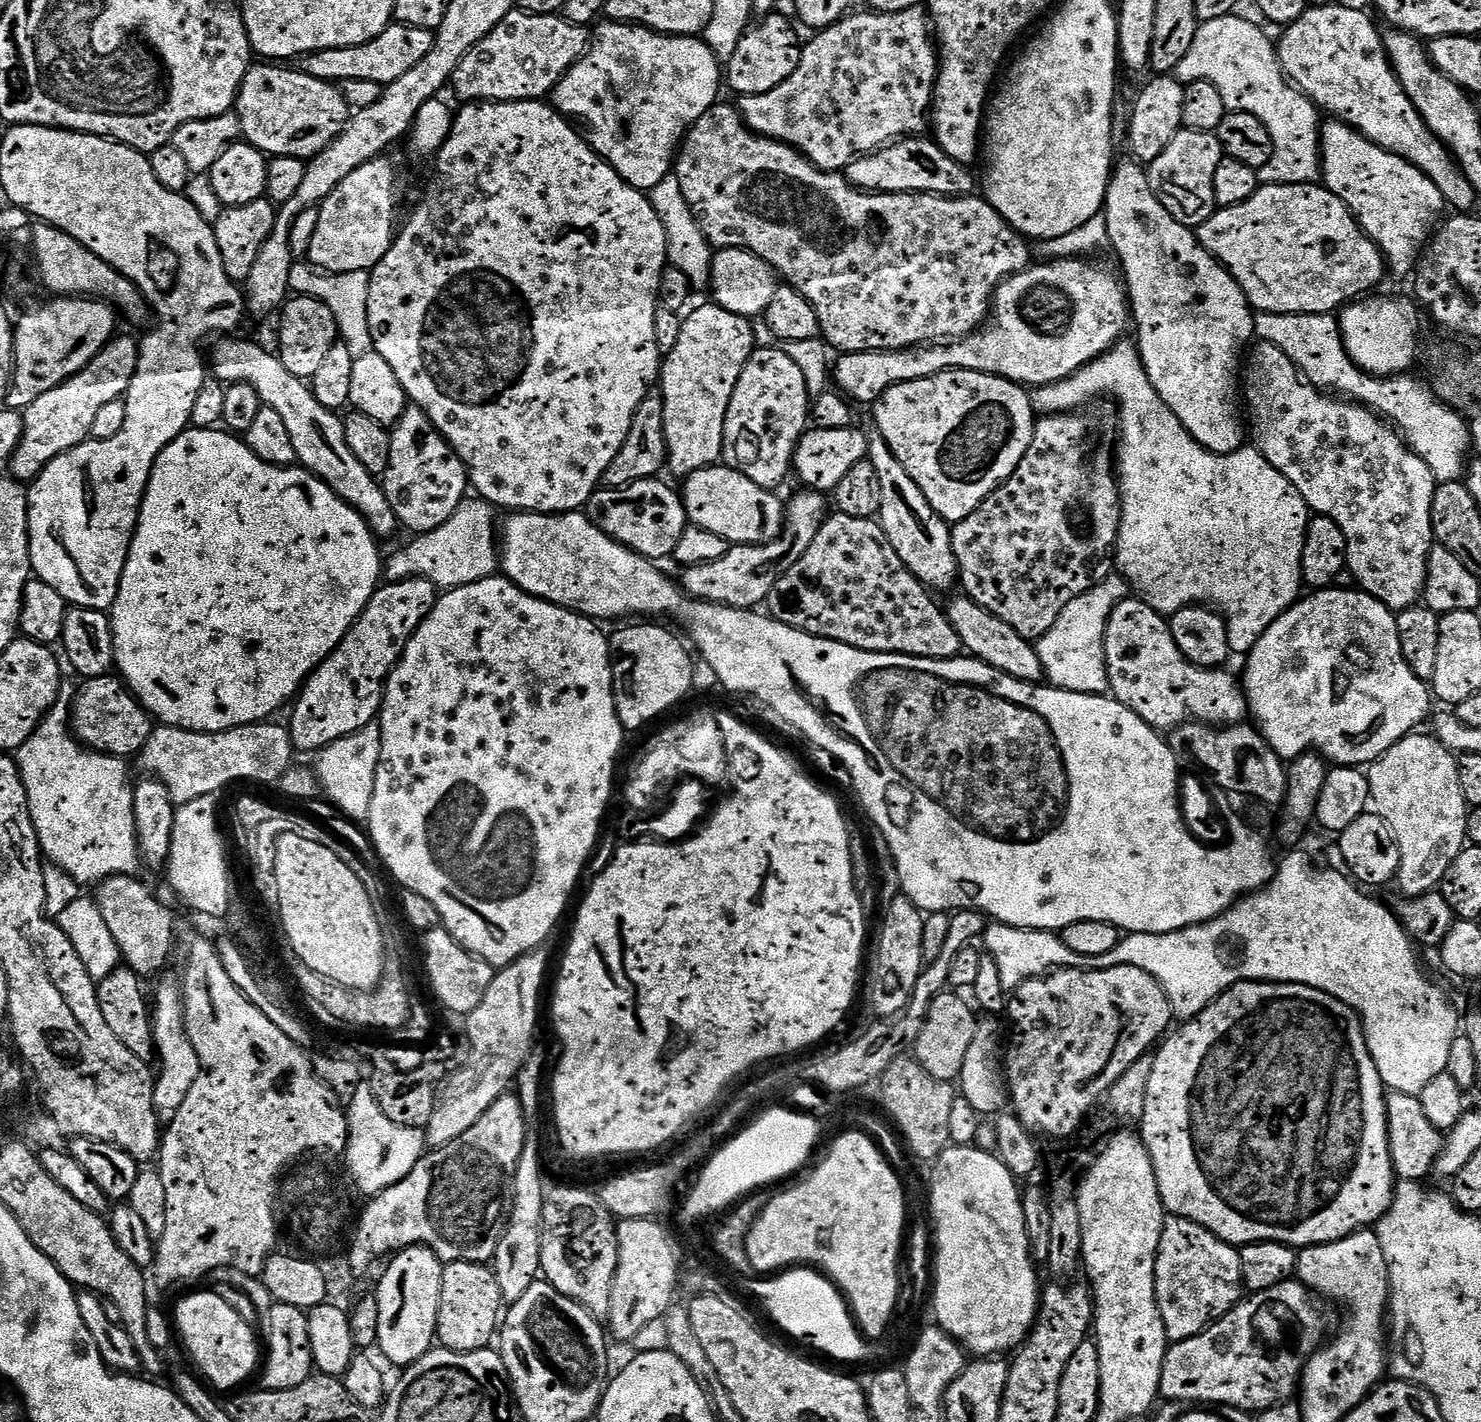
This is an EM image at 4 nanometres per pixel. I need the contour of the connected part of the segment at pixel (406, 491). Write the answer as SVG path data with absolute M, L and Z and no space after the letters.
M415 406L404 409L402 418L391 429L390 435L390 466L382 477L382 487L390 506L394 510L397 521L404 524L412 531L412 534L423 534L445 524L454 513L469 491L470 481L468 468L460 459L454 449L445 442L442 434L430 422L426 413Z

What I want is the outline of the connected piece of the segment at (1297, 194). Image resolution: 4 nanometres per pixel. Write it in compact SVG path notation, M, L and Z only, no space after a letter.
M1319 183L1263 185L1249 200L1242 202L1238 206L1230 206L1229 208L1217 207L1216 211L1212 213L1212 216L1206 218L1206 222L1200 224L1198 235L1200 237L1200 245L1234 277L1238 282L1238 286L1246 294L1248 303L1252 305L1257 313L1322 314L1323 312L1327 312L1332 314L1361 299L1365 294L1376 290L1371 290L1371 288L1376 288L1383 282L1384 272L1386 276L1386 261L1380 247L1360 229L1359 222L1353 216L1351 210L1344 205L1342 198L1338 198L1329 188L1323 187Z

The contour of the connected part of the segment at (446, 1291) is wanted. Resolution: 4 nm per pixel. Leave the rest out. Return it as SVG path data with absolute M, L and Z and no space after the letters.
M445 1263L436 1327L439 1347L448 1348L451 1352L473 1352L479 1348L489 1347L501 1323L502 1301L495 1271L488 1264Z

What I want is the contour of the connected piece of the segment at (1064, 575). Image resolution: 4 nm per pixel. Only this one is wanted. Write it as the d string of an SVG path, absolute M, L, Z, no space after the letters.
M1108 398L1097 399L1079 410L1061 412L1059 416L1040 416L1036 421L1036 429L1030 446L1022 462L1018 462L1014 474L1010 474L1006 483L995 488L974 510L974 514L970 514L965 520L955 521L952 528L952 549L956 559L958 584L961 589L964 587L963 595L978 606L990 610L990 614L1002 618L1006 626L1014 626L1014 630L1018 630L1022 638L1033 642L1039 641L1041 636L1048 633L1050 626L1058 622L1058 614L1062 614L1062 610L1066 610L1066 606L1070 606L1074 598L1086 594L1086 590L1090 590L1107 576L1113 575L1116 539L1120 530L1120 481L1118 464L1114 459L1114 453L1118 448L1119 430L1120 413L1117 405Z

